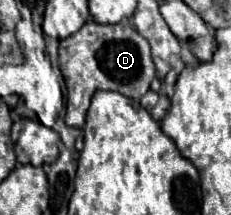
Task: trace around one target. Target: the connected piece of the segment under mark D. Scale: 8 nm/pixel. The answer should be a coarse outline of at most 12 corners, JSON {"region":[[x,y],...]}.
{"region":[[86,23],[60,41],[66,125],[96,89],[134,101],[156,77],[130,25]]}

